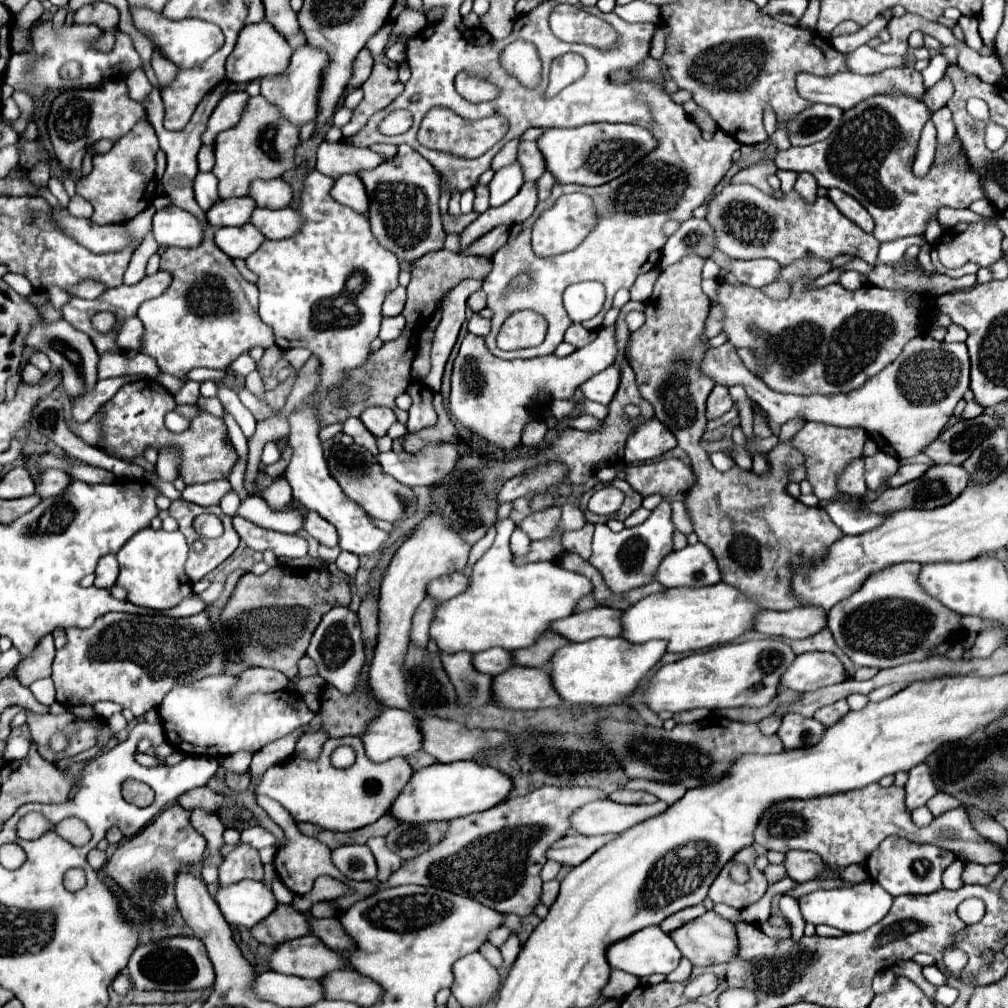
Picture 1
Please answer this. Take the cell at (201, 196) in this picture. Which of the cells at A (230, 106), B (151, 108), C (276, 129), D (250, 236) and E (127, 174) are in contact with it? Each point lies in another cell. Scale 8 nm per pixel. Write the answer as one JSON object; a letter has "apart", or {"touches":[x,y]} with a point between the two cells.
{"A":"apart","B":{"touches":[194,196]},"C":{"touches":[216,184]},"D":"apart","E":"apart"}

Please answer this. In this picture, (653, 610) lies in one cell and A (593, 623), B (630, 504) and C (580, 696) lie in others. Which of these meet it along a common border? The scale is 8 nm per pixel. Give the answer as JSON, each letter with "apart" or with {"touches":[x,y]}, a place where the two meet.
{"A":{"touches":[619,623]},"B":"apart","C":{"touches":[643,643]}}

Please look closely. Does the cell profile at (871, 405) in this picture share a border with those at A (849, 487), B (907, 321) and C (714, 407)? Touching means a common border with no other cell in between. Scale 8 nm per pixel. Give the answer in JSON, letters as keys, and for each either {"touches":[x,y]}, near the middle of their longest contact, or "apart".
{"A":"apart","B":{"touches":[838,392]},"C":{"touches":[721,384]}}

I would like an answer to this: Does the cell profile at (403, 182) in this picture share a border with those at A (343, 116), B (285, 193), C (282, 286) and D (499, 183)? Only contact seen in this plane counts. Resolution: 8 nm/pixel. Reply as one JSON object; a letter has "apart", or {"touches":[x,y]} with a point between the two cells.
{"A":"apart","B":"apart","C":{"touches":[381,243]},"D":"apart"}

